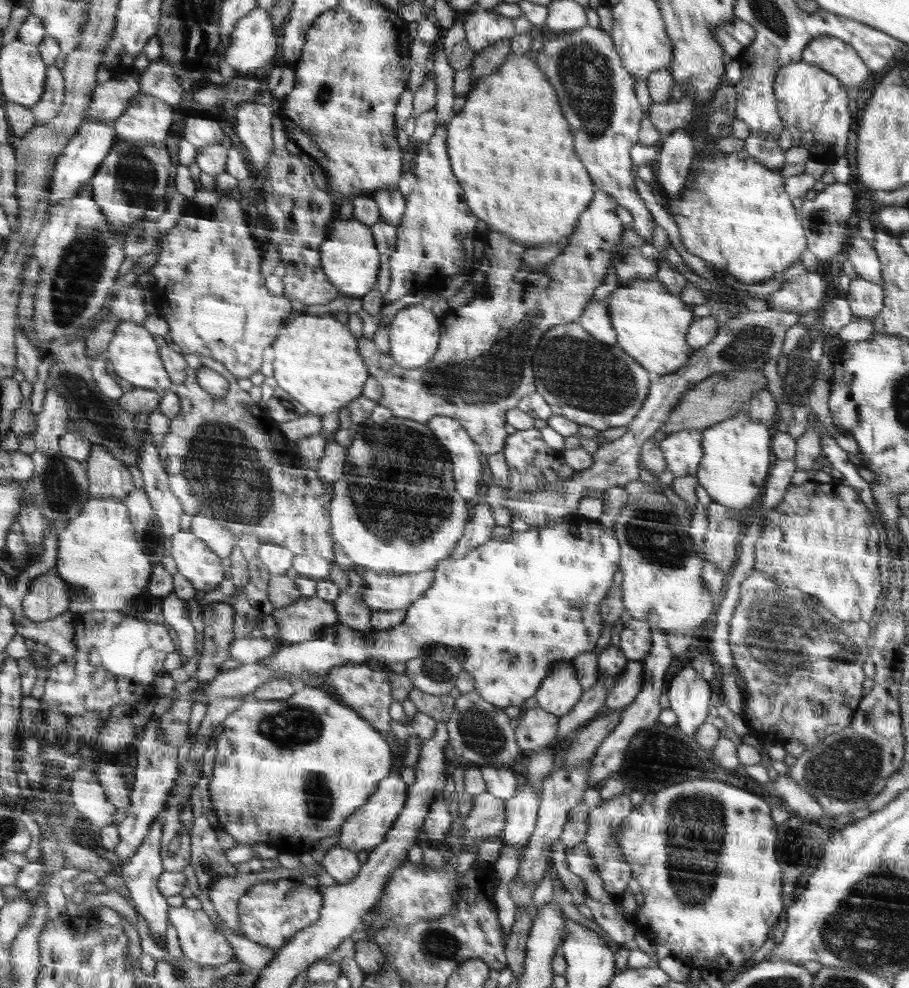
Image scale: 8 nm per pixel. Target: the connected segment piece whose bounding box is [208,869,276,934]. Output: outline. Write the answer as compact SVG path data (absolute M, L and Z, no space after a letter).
M264 869L248 874L221 876L218 880L213 880L208 892L210 900L216 909L216 914L234 934L239 930L239 898L242 898L254 884L271 881L273 878L276 878L274 871Z

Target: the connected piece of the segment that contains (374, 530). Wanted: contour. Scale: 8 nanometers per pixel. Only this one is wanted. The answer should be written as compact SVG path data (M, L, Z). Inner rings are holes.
M394 416L382 424L372 424L372 426L363 424L358 429L352 444L347 448L344 474L333 482L330 488L334 493L330 504L331 538L340 545L346 556L359 570L367 569L389 575L432 571L440 562L451 556L451 552L459 546L461 540L466 540L463 534L467 530L467 524L472 520L472 504L468 504L468 499L460 496L456 488L453 479L452 453L440 444L440 440L434 436L434 432L426 424L418 424L414 420L404 420Z

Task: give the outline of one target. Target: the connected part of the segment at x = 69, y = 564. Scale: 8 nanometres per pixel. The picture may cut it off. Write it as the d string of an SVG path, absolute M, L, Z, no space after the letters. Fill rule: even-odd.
M91 497L88 502L84 503L81 513L59 532L57 538L59 541L57 542L56 570L71 590L71 603L68 611L72 614L94 610L119 610L120 598L128 600L128 596L138 596L146 592L146 586L151 580L151 572L154 570L154 563L138 540L127 505L120 499Z

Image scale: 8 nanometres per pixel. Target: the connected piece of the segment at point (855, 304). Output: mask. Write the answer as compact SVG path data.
M864 278L851 280L850 289L843 295L854 317L872 319L880 314L885 306L886 294L883 293L883 288Z

